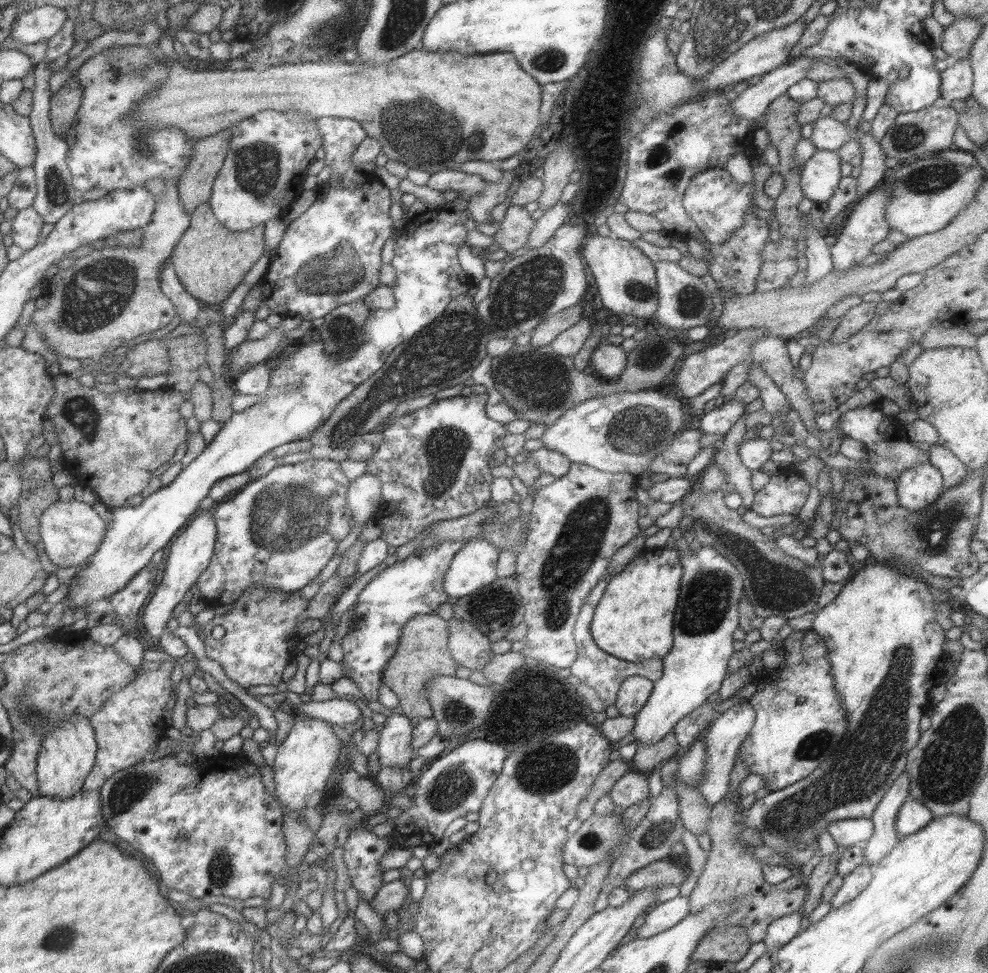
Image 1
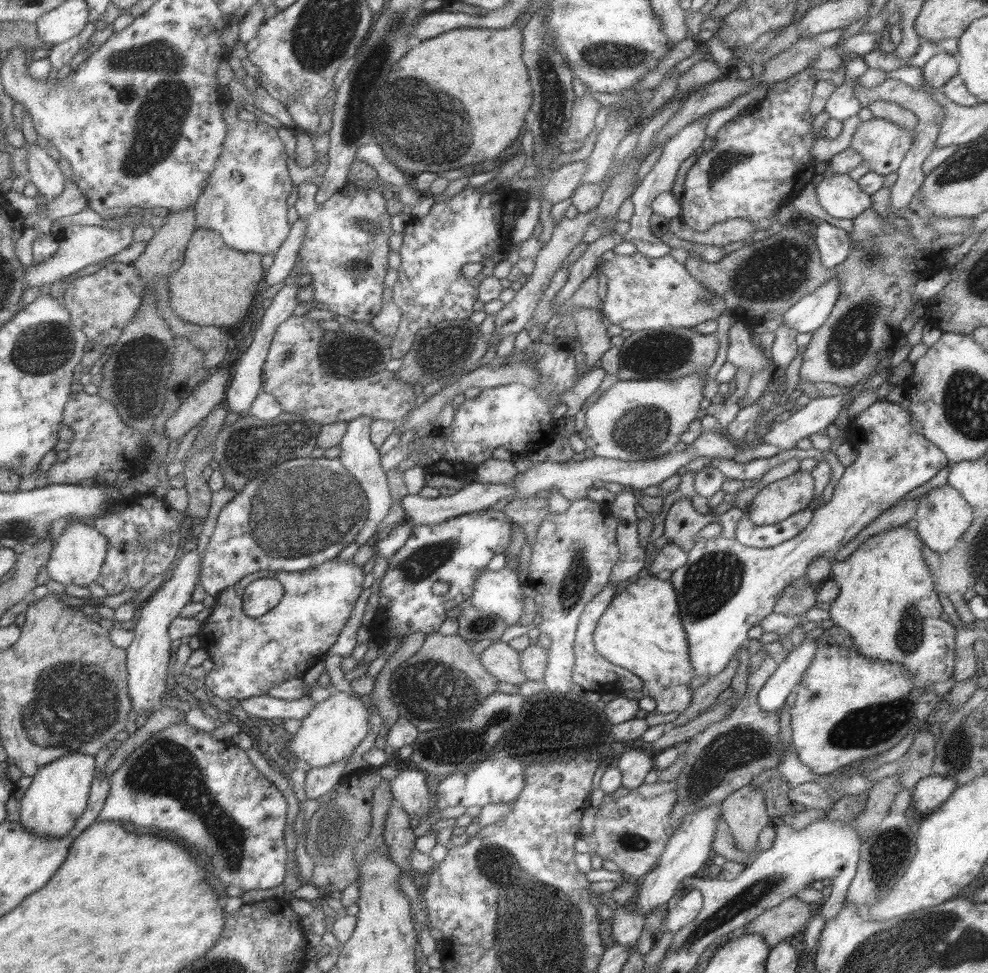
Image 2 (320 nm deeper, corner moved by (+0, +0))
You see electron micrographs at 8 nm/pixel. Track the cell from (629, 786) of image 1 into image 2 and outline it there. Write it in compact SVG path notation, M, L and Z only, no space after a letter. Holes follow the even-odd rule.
M640 747L629 748L621 754L616 767L620 770L623 787L631 790L643 783L645 774L655 768L652 755L653 752Z

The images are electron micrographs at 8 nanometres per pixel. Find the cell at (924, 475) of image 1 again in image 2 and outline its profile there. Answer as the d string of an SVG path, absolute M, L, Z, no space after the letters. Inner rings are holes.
M947 483L940 487L928 489L924 494L918 497L918 507L914 519L917 523L915 532L922 544L927 549L942 556L955 546L957 541L963 537L963 532L969 528L972 519L972 507L967 501Z

